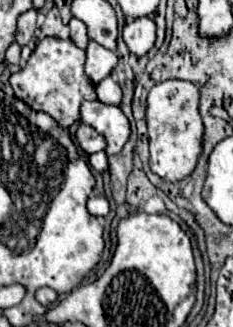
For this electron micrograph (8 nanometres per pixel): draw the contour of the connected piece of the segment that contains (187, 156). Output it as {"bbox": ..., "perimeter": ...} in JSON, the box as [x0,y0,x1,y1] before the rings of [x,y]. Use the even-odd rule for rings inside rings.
{"bbox":[147,79,204,183],"perimeter":[[[179,79],[157,83],[147,97],[147,127],[151,171],[169,183],[187,179],[195,171],[202,150],[204,125],[199,113],[199,87]]]}

